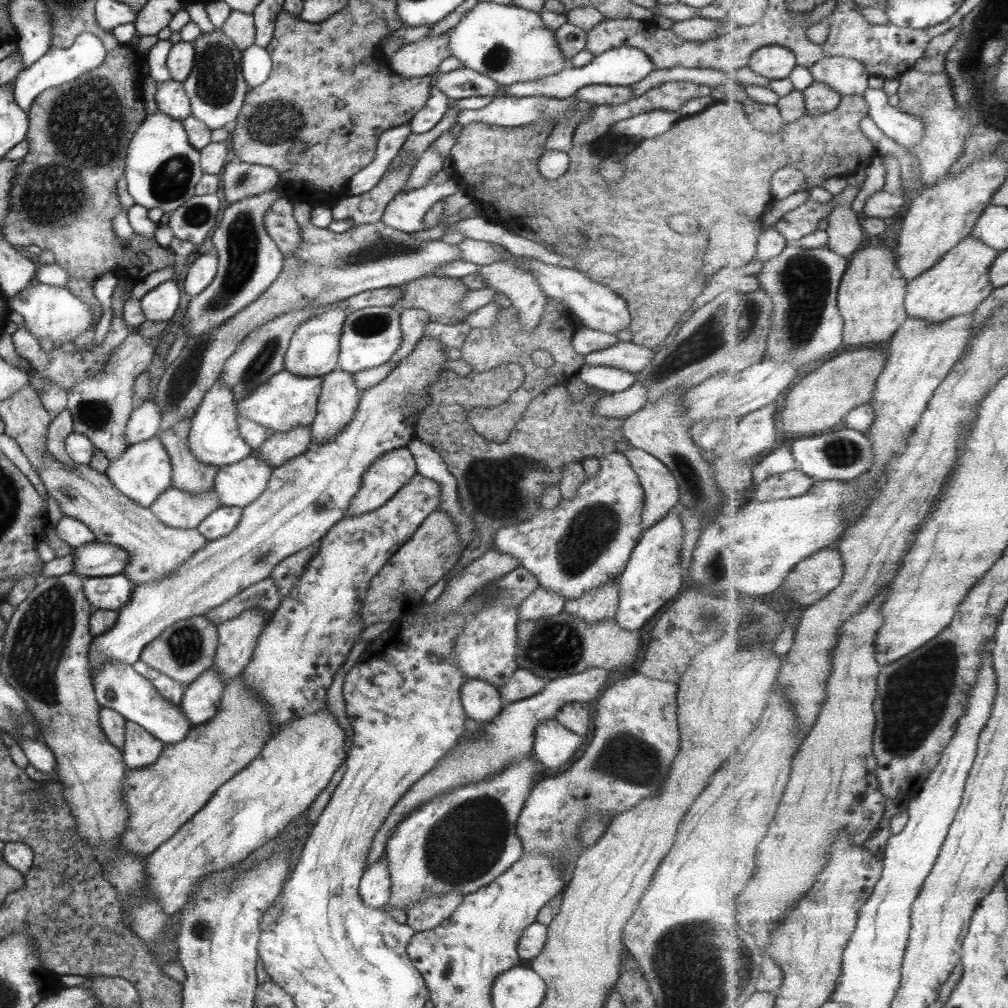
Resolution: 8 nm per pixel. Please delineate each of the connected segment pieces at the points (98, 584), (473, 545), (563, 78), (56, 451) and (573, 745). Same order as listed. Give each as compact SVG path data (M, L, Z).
M123 574L82 578L82 591L93 609L118 611L127 602L132 582Z
M502 363L483 372L471 371L466 377L457 377L455 373L445 372L445 369L436 376L436 381L430 384L428 394L430 403L418 414L418 420L413 430L412 438L425 442L435 452L439 453L447 471L456 483L457 500L460 511L470 516L475 529L475 538L463 549L459 560L452 566L446 577L449 579L463 567L467 566L473 559L479 558L488 550L494 548L493 536L503 526L511 526L517 522L523 522L540 509L541 493L550 486L558 486L562 477L562 468L569 463L582 463L585 459L603 459L606 454L619 452L624 454L630 444L621 436L619 427L625 418L603 418L591 412L591 404L603 395L605 391L586 388L583 398L577 402L571 400L570 392L566 389L566 382L548 386L542 390L533 401L528 404L521 419L511 428L507 441L498 445L487 441L473 432L467 413L475 407L486 407L487 409L497 407L505 403L515 390L524 382L525 372L515 363Z
M620 46L612 48L594 56L593 60L583 67L566 66L563 71L557 74L540 78L535 82L516 82L509 86L502 87L502 95L512 97L522 96L548 96L551 98L564 99L573 97L575 92L583 86L590 84L598 84L605 86L631 86L645 78L649 73L653 72L653 64L649 58L638 48Z
M61 409L59 415L51 418L51 423L45 432L45 449L57 463L61 463L65 469L71 469L73 462L65 452L65 438L72 434L71 415L67 409Z
M553 718L540 722L534 728L530 752L539 764L554 770L571 758L581 740L582 737L567 730Z

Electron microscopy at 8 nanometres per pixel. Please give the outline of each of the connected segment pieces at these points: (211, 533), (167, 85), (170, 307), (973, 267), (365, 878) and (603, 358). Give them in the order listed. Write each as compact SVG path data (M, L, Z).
M221 505L196 526L197 532L207 541L226 536L237 524L241 511L242 509L234 506Z
M169 79L156 83L152 97L158 111L175 120L182 121L187 115L191 115L190 102L180 82Z
M170 279L147 291L139 300L140 307L147 321L167 321L177 310L181 290Z
M975 235L965 237L932 269L909 281L906 310L911 317L928 320L931 324L974 313L995 289L990 281L990 273L1000 253Z
M381 853L376 862L372 862L362 874L358 885L359 898L365 906L380 909L389 899L390 880L386 856Z
M626 336L615 344L589 352L584 356L584 364L622 368L627 372L643 370L656 353L656 349L633 344Z

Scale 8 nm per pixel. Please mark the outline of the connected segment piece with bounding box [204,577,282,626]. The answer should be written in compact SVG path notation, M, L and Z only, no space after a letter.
M267 577L248 586L223 604L212 608L204 616L209 622L217 626L253 607L267 611L275 610L281 599L274 578Z

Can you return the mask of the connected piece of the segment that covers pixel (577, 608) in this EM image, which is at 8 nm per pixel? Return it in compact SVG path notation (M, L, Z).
M612 578L600 587L595 587L581 593L577 598L565 601L562 610L569 613L573 617L579 617L583 622L596 623L599 621L614 618L618 605L618 578Z

